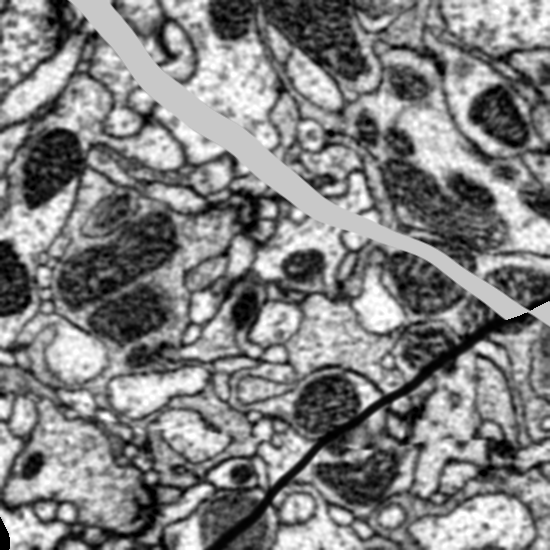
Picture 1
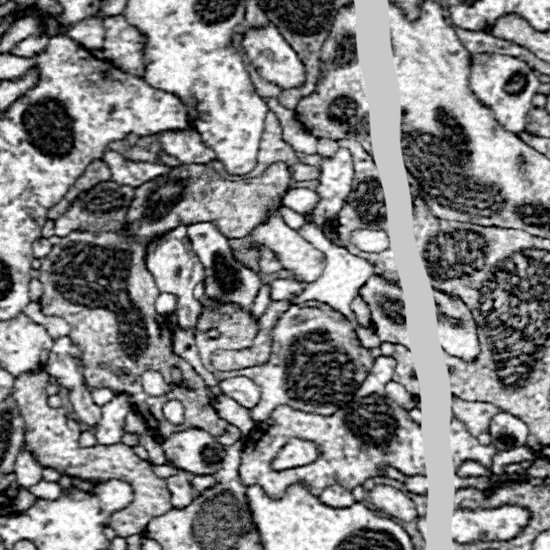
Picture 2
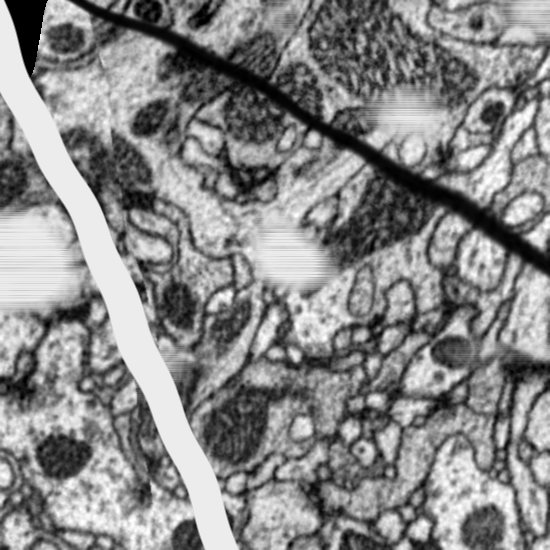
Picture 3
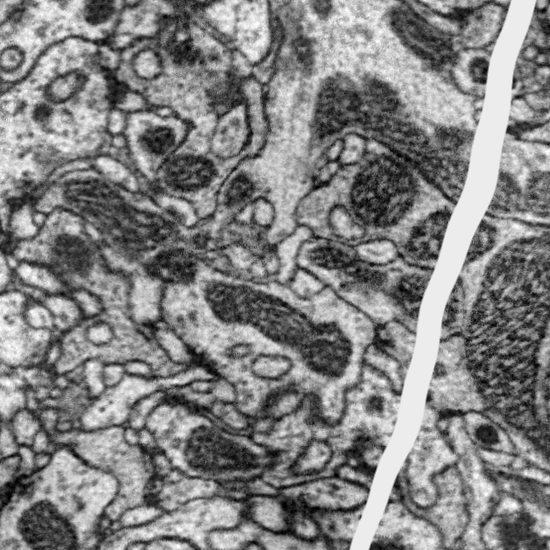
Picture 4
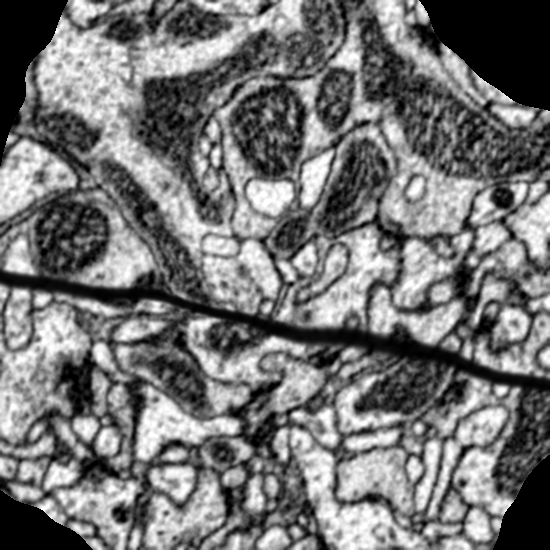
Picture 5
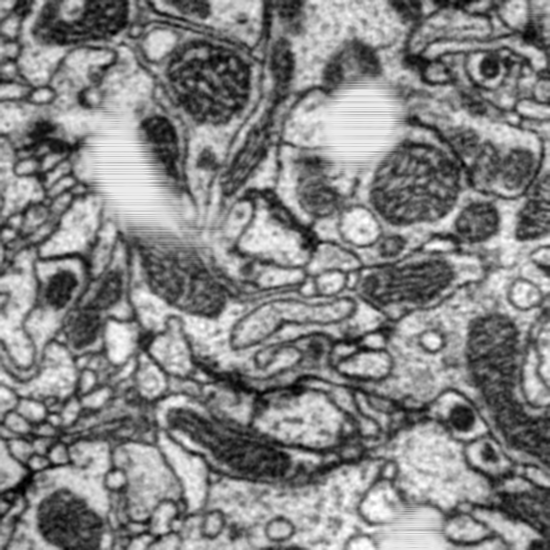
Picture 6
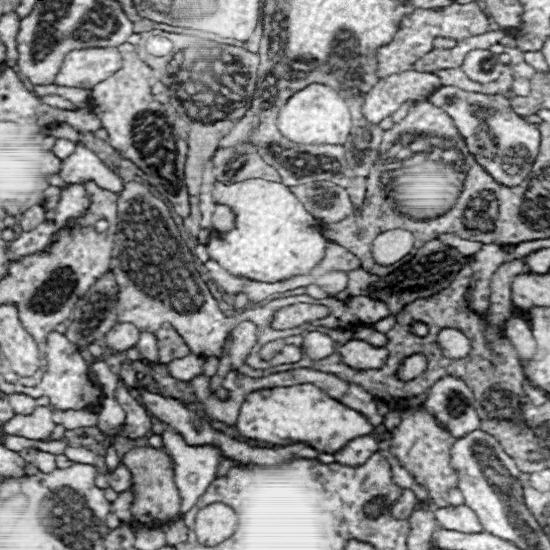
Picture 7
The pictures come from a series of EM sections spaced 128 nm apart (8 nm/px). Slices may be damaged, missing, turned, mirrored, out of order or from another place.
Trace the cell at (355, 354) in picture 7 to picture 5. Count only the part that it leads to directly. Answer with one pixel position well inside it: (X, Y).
(420, 268)

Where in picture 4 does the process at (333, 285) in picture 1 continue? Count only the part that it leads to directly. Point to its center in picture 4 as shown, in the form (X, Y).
(355, 145)

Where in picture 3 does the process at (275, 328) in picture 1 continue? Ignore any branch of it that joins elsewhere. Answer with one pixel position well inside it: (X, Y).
(322, 214)

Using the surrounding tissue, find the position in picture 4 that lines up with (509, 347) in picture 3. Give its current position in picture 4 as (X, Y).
(217, 502)

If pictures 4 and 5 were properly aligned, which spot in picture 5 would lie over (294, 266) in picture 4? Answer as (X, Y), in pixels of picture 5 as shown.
(282, 264)

